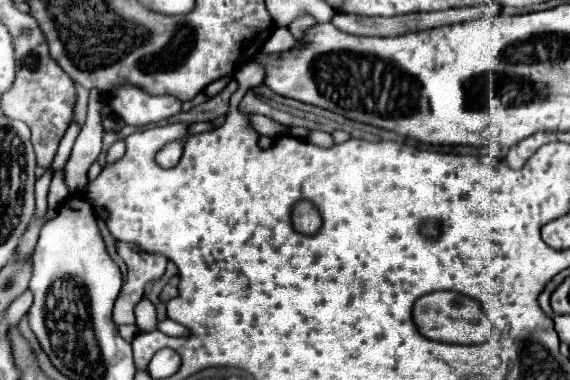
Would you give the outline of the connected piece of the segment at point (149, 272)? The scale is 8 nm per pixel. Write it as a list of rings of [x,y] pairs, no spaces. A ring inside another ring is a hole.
[[[120,243],[118,253],[128,265],[128,281],[122,285],[122,291],[114,303],[114,321],[134,323],[134,307],[144,297],[146,285],[164,275],[168,259],[140,251],[128,243]]]

